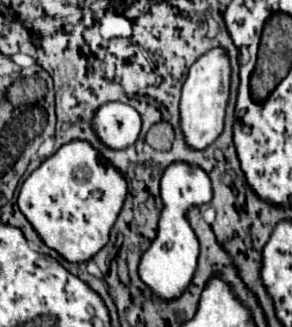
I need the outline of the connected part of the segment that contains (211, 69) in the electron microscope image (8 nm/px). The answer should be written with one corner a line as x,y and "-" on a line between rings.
212,49
202,55
192,67
182,87
180,99
180,129
190,149
202,151
210,147
224,127
224,111
230,91
230,61
222,49

